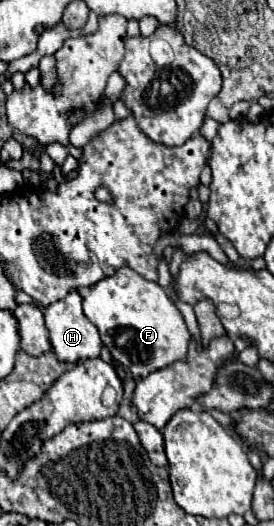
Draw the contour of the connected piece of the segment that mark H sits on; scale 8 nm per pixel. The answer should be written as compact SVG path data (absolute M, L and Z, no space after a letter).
M69 292L63 300L57 300L43 310L45 324L47 324L47 330L49 330L51 348L53 348L55 356L59 358L59 362L77 364L77 362L83 362L83 358L97 358L101 348L103 348L97 328L83 314L81 300L83 298L81 298L79 292Z

